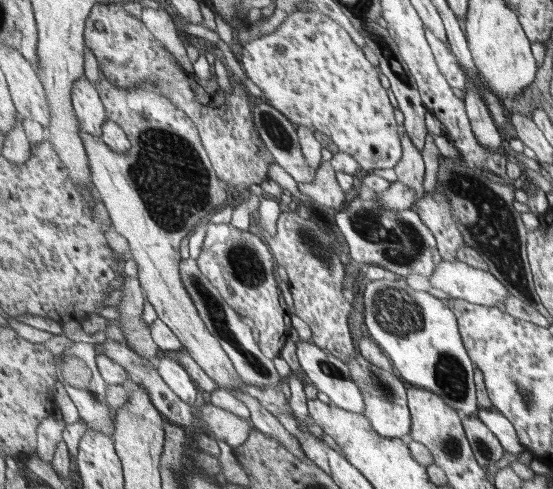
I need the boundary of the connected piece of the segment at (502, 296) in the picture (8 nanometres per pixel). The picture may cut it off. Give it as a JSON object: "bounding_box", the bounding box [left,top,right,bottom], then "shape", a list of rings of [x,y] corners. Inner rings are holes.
{"bounding_box":[430,260,511,306],"shape":[[[444,260],[430,279],[437,288],[454,298],[461,298],[483,306],[505,305],[511,292],[490,271],[485,271],[458,260]]]}

